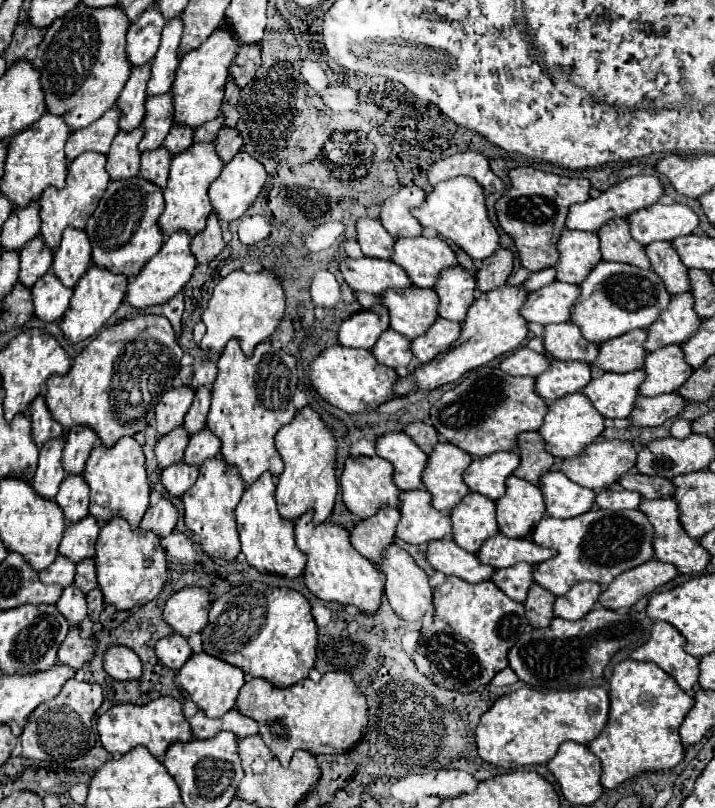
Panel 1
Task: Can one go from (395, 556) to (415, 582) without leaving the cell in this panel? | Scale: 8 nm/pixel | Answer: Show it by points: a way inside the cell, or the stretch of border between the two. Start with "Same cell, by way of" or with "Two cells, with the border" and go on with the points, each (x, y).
Same cell, by way of (409, 569)

